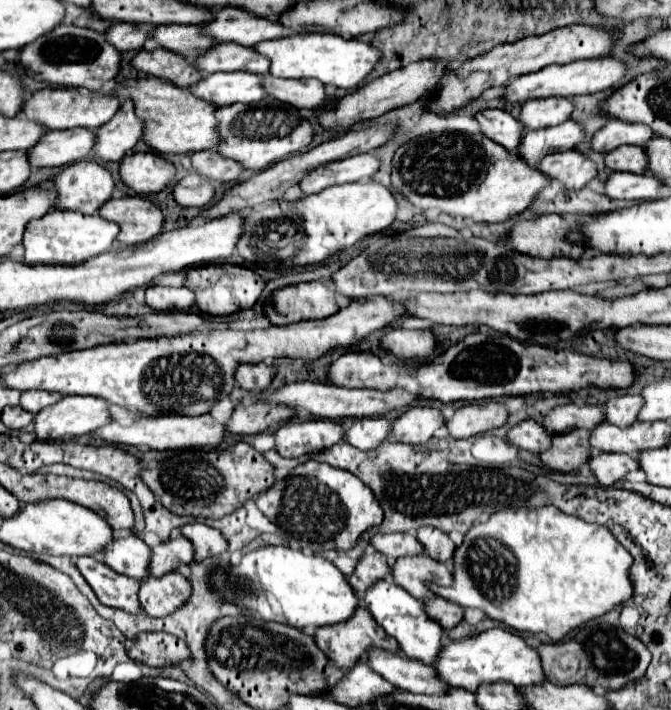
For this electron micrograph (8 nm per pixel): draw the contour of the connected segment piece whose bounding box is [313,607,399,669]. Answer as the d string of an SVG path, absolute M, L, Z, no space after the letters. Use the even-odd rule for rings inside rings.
M357 607L353 617L343 621L343 623L335 623L335 625L325 625L325 627L317 627L315 629L315 643L319 645L319 649L339 667L339 669L351 669L351 665L355 665L359 659L365 657L365 649L369 647L383 647L383 649L399 649L397 641L393 637L387 637L387 633L383 633L383 629L379 629L379 625L373 621L371 613L363 607Z

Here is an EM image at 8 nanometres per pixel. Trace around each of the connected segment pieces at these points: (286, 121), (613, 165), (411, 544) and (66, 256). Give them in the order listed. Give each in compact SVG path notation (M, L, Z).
M233 103L229 107L221 107L217 111L219 117L219 133L223 143L217 151L225 157L231 157L245 165L245 169L263 171L277 161L283 161L295 153L301 153L313 141L313 125L307 119L299 119L297 115L285 113L283 109L267 109L267 103L245 105Z
M623 145L605 155L605 165L611 171L647 173L647 151L639 145Z
M375 533L371 545L389 561L403 555L419 555L423 551L423 545L411 533Z
M49 211L41 219L33 219L23 235L25 261L31 265L49 263L49 265L79 265L95 255L109 251L119 235L119 225L103 219L99 213L85 215L77 211Z

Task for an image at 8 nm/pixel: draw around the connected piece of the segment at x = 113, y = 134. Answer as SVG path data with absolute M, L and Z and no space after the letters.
M125 99L117 115L97 131L95 153L107 161L121 161L125 153L131 153L135 143L143 137L143 119L135 115L135 105Z

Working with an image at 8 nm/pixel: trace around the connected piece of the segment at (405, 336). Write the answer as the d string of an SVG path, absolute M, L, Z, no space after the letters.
M395 329L383 337L383 345L391 353L395 353L403 359L415 359L415 357L431 355L431 351L435 347L435 337L431 331Z

